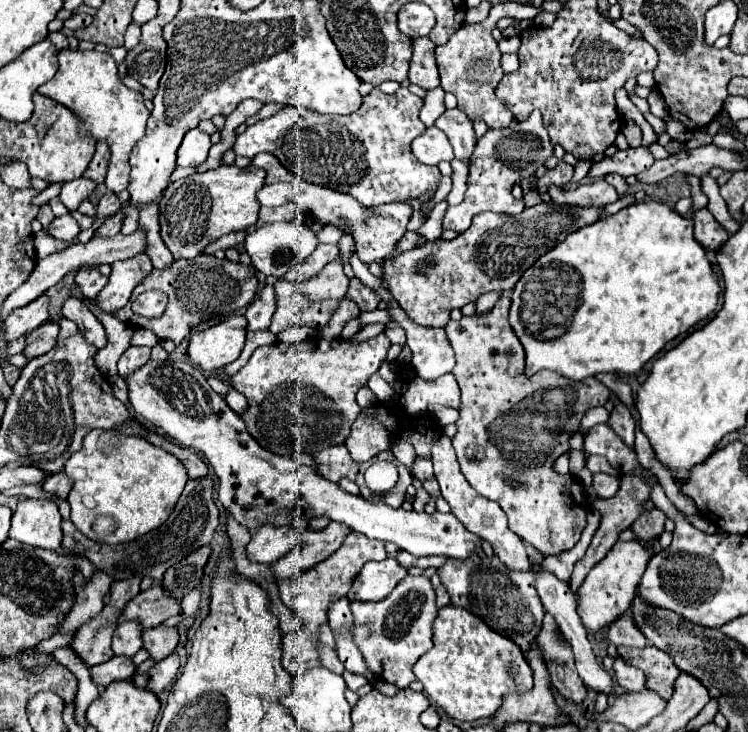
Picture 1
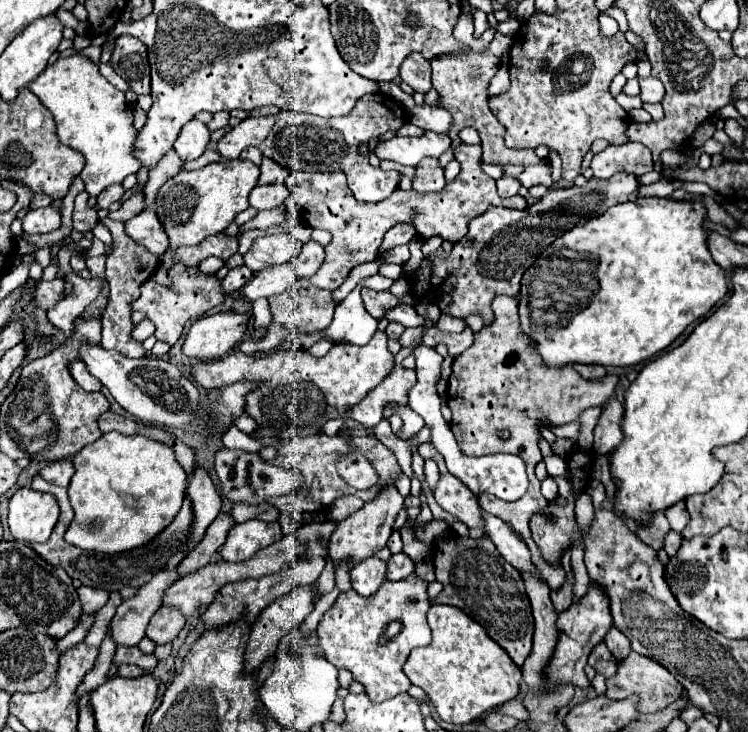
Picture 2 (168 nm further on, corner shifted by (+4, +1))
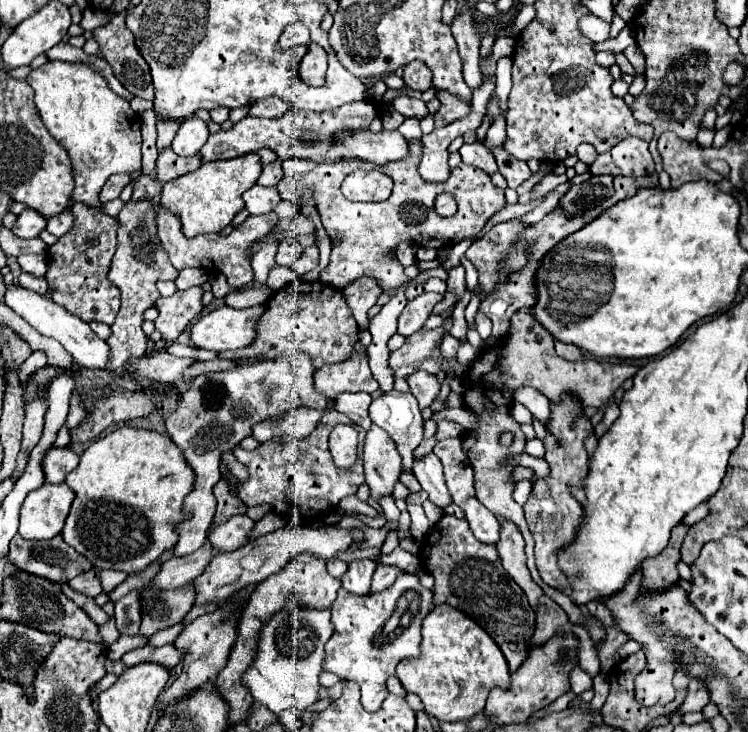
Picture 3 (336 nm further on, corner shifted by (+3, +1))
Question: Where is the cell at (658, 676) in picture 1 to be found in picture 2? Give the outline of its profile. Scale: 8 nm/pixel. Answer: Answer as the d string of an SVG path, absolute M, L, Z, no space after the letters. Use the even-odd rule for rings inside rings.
M630 652L628 658L618 662L618 672L606 680L606 696L610 700L624 700L632 694L638 694L638 712L640 714L648 714L648 712L658 712L662 708L666 708L666 704L672 704L674 700L678 700L678 696L682 694L682 684L666 670L661 664L646 656L640 656L636 652Z

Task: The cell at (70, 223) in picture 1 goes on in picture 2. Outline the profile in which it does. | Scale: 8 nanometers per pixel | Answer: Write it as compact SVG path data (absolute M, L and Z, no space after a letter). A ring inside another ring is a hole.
M52 206L28 210L28 214L22 218L22 230L26 234L48 234L58 226L60 226L60 216L58 210Z

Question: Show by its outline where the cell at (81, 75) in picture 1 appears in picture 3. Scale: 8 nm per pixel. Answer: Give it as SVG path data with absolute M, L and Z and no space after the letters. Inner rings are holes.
M49 60L41 68L33 70L27 82L35 90L35 104L41 114L41 120L49 134L69 152L73 162L75 174L75 190L73 200L85 202L89 206L101 208L99 192L109 176L113 174L133 174L141 170L141 120L131 110L129 102L117 96L105 82L105 78L85 62L63 62L63 60Z

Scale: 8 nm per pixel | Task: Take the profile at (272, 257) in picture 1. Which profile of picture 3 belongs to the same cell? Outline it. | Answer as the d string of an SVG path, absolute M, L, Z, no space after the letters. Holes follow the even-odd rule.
M287 238L287 240L281 240L279 242L279 250L277 250L277 264L283 264L283 266L291 266L297 256L301 256L303 248L299 246L299 242L295 238Z

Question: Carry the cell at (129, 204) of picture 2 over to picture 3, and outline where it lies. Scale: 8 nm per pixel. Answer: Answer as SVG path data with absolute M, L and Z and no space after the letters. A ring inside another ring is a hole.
M141 176L135 182L131 202L135 202L135 200L151 200L151 198L155 198L159 194L161 194L161 184L153 176Z

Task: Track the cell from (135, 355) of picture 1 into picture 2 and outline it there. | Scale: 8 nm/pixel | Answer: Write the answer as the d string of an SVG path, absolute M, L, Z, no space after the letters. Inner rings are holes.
M102 218L100 220L112 234L114 240L114 250L110 252L108 260L106 260L106 280L110 284L110 300L106 304L106 310L102 314L102 340L100 344L108 350L116 350L120 354L124 354L126 358L142 358L144 356L144 348L142 342L134 340L130 334L134 330L132 324L132 302L138 300L140 296L140 286L152 276L152 272L158 268L160 264L160 256L148 252L144 246L136 244L124 230L124 222L112 220L112 218Z

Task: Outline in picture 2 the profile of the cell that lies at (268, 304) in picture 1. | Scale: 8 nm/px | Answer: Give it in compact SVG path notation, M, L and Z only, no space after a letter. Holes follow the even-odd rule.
M292 262L280 264L280 266L268 266L260 272L256 272L248 284L244 286L244 294L248 300L258 300L264 296L282 294L286 288L296 284L300 278L294 272Z

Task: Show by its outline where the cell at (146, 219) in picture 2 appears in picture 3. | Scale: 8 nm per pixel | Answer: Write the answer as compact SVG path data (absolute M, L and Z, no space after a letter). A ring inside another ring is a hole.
M159 208L157 210L157 236L159 242L163 244L163 250L167 252L171 264L177 270L183 270L187 266L203 266L211 272L223 272L227 276L227 282L231 288L239 290L241 286L249 284L253 280L253 270L251 270L251 260L247 256L247 248L269 234L269 230L277 224L277 214L269 212L263 216L249 216L241 226L237 226L229 236L221 236L221 234L203 234L197 238L185 238L181 232L181 222L175 214Z

